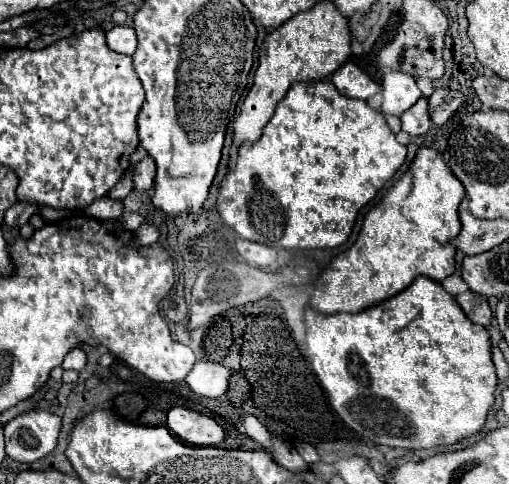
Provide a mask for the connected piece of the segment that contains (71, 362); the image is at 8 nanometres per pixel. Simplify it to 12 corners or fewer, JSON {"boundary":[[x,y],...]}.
{"boundary":[[80,348],[64,358],[64,370],[82,370],[86,354]]}

